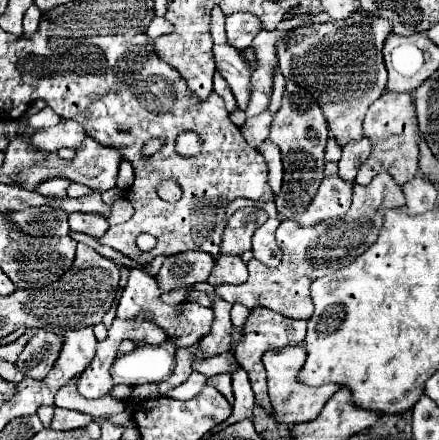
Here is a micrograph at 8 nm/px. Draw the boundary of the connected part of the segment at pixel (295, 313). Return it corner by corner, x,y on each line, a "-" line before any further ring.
381,171
373,177
369,185
355,185
353,187
353,203
345,217
327,219
313,227
299,227
297,223
281,223
277,229
277,243
283,251
281,265
275,269
251,259
248,264
248,279
241,285
217,285
215,293
225,299
227,303
241,303
247,309
267,307
291,319
309,319
313,315
313,301
309,297
309,285
313,279
333,273
337,267
349,265
349,259
343,257
357,257
361,255
371,243
375,243
383,213
387,207
403,207
405,195
403,189
397,187
397,181

